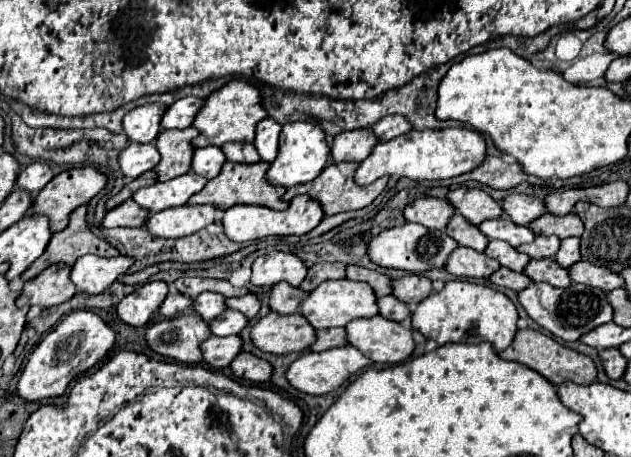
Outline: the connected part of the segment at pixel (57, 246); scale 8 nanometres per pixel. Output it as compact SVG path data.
M86 205L78 207L70 213L68 227L60 233L54 233L46 251L22 273L22 281L28 281L40 275L46 267L54 263L74 265L86 253L94 253L98 257L116 257L118 251L110 247L106 241L98 239L86 225Z

